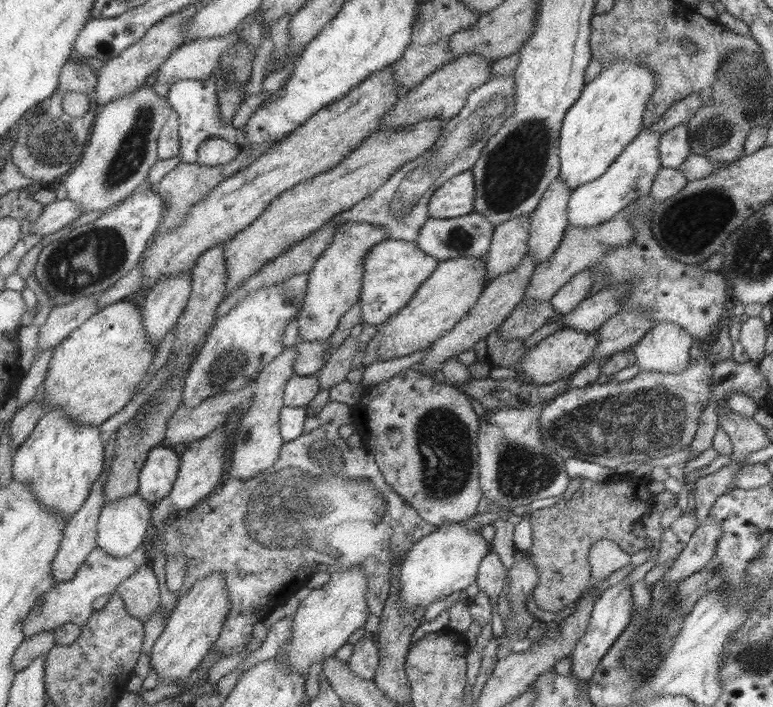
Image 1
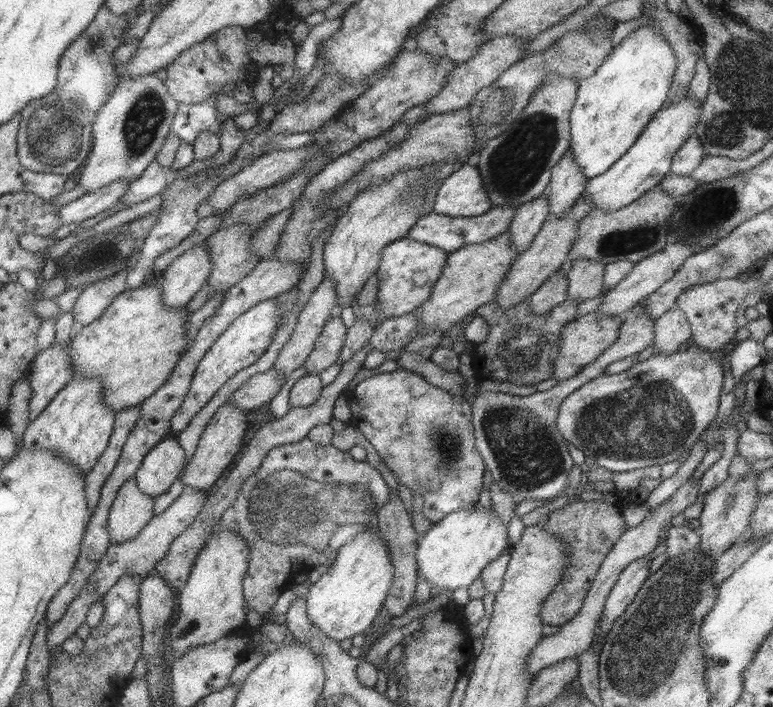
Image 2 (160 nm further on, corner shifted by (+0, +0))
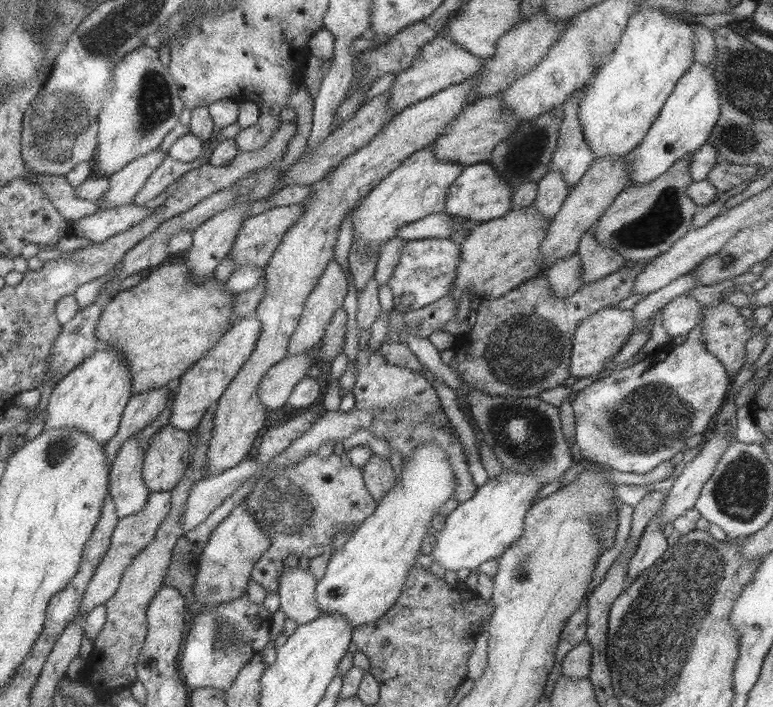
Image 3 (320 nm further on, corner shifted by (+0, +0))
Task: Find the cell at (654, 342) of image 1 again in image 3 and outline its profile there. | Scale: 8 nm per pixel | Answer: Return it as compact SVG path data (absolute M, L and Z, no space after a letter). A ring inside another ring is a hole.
M679 296L665 304L661 309L661 326L663 331L673 340L685 336L699 322L701 308L691 296Z

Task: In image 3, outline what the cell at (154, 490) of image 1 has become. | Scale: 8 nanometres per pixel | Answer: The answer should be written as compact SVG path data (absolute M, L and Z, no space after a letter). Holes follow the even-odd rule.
M163 425L153 436L149 437L148 447L144 450L142 462L142 479L150 492L170 491L186 472L190 462L190 436L171 425Z

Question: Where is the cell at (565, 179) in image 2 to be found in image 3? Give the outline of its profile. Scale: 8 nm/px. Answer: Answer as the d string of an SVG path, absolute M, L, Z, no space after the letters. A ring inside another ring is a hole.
M585 86L573 91L561 104L562 119L558 128L556 147L552 154L551 169L562 174L571 188L594 161L593 153L582 135L578 119L578 104Z

